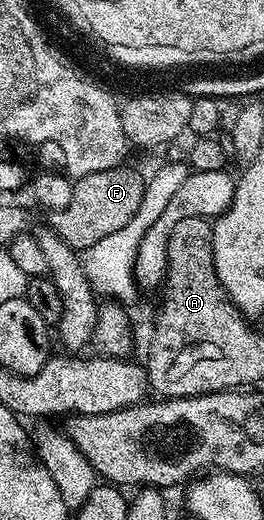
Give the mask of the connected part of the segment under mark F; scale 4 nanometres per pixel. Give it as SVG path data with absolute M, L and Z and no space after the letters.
M120 167L109 171L97 171L93 175L78 178L72 187L72 201L67 207L50 214L50 228L56 235L69 243L77 251L93 247L93 243L113 235L133 215L137 215L137 207L141 207L143 198L144 174L139 174L135 169Z

